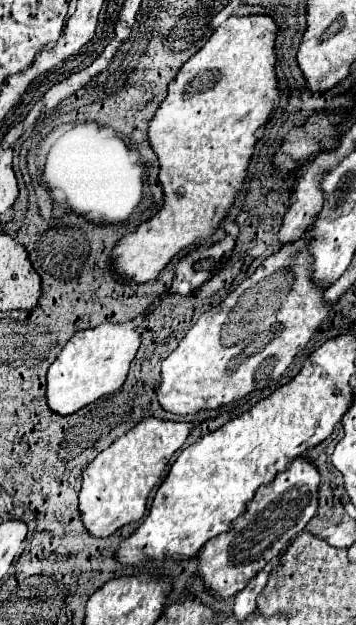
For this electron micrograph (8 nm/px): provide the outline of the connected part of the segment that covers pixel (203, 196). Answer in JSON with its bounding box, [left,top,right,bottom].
[111,16,281,282]

